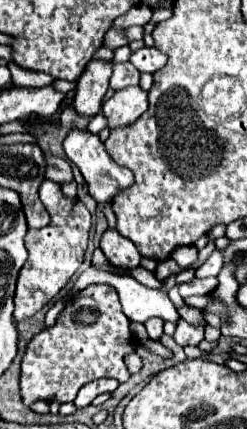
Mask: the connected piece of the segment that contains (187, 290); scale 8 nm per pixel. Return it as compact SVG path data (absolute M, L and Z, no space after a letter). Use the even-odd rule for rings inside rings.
M212 276L212 278L204 278L204 280L194 278L194 280L190 280L190 282L186 282L186 284L180 286L180 294L182 294L182 298L194 296L194 294L204 296L204 294L216 290L216 286L218 286L218 278L216 278L216 276Z

